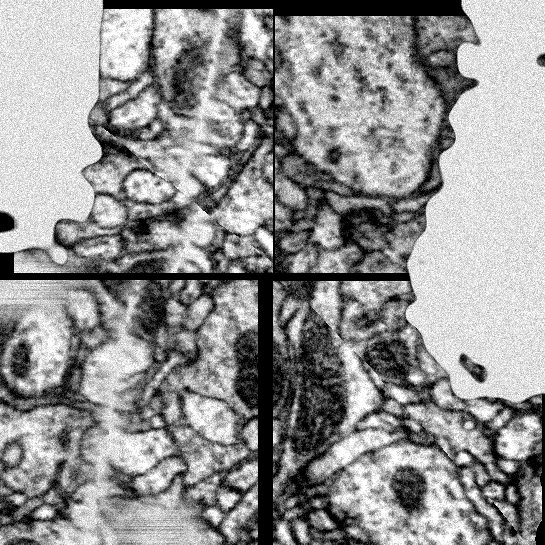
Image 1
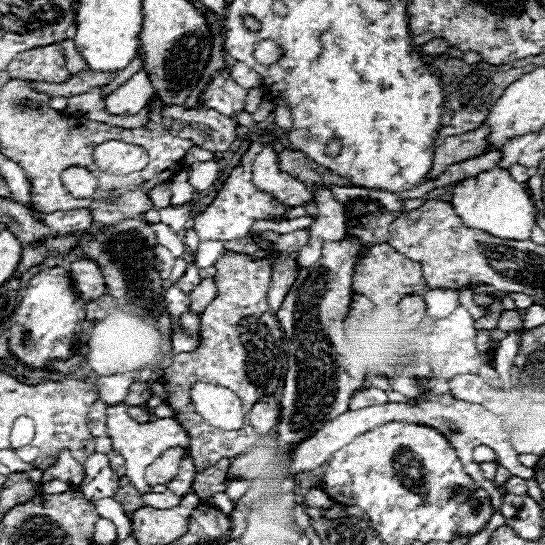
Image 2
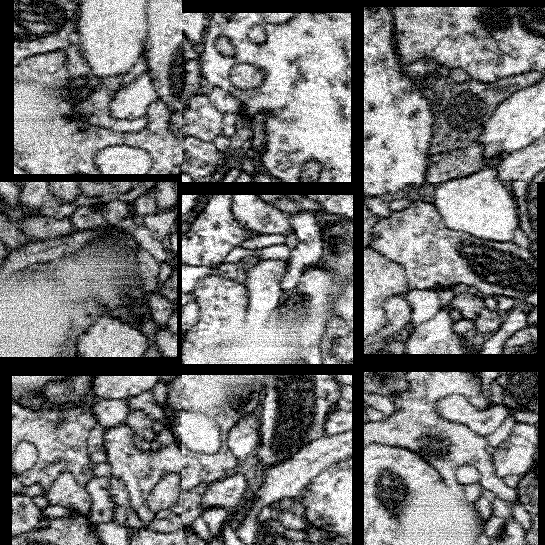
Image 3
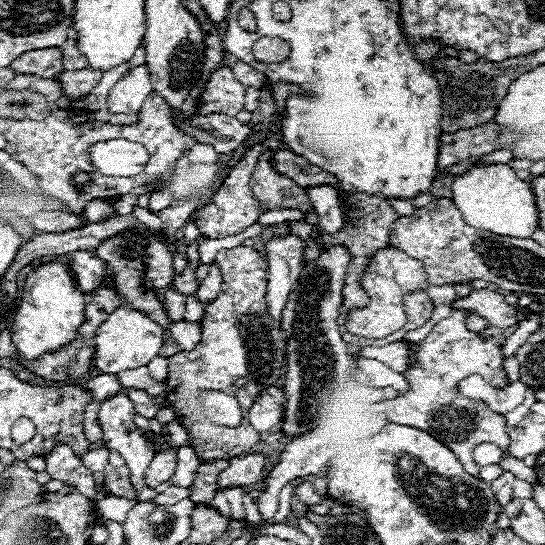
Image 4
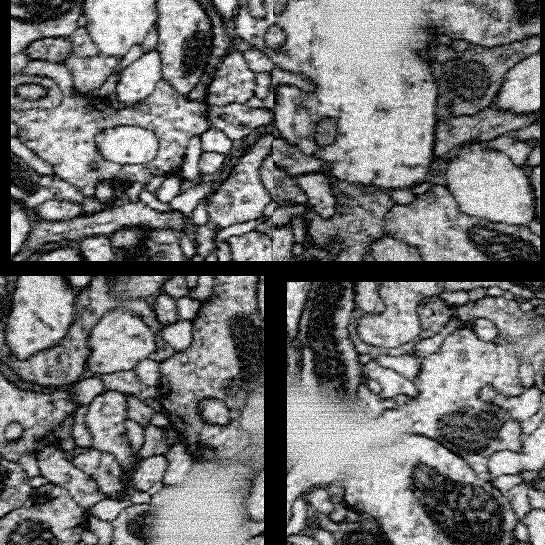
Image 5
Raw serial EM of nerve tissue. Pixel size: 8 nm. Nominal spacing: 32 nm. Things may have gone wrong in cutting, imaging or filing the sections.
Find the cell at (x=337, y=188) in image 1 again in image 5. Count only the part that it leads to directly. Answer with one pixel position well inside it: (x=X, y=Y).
(x=281, y=154)

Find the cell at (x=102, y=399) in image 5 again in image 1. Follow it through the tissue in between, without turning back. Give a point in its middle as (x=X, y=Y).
(x=135, y=453)

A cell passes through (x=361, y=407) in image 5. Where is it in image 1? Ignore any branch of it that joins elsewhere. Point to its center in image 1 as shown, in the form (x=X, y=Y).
(x=388, y=422)

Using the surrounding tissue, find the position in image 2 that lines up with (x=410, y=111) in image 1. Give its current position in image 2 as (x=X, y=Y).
(x=408, y=100)

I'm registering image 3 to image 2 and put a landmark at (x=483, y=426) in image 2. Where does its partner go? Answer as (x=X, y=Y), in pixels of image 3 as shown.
(x=465, y=447)

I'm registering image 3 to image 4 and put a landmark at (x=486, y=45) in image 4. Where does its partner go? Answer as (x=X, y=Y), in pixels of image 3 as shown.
(x=476, y=64)

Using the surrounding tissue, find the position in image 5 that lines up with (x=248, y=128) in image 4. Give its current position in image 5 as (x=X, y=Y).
(x=258, y=116)

